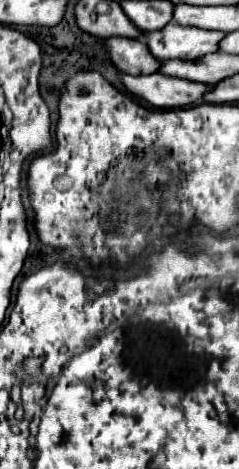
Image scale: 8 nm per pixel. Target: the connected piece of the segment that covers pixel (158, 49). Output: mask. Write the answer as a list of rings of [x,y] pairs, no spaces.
[[[169,23],[161,31],[145,33],[143,41],[151,49],[151,53],[161,61],[195,61],[219,51],[219,43],[223,37],[223,31],[205,31],[199,27],[181,27],[177,23]]]

